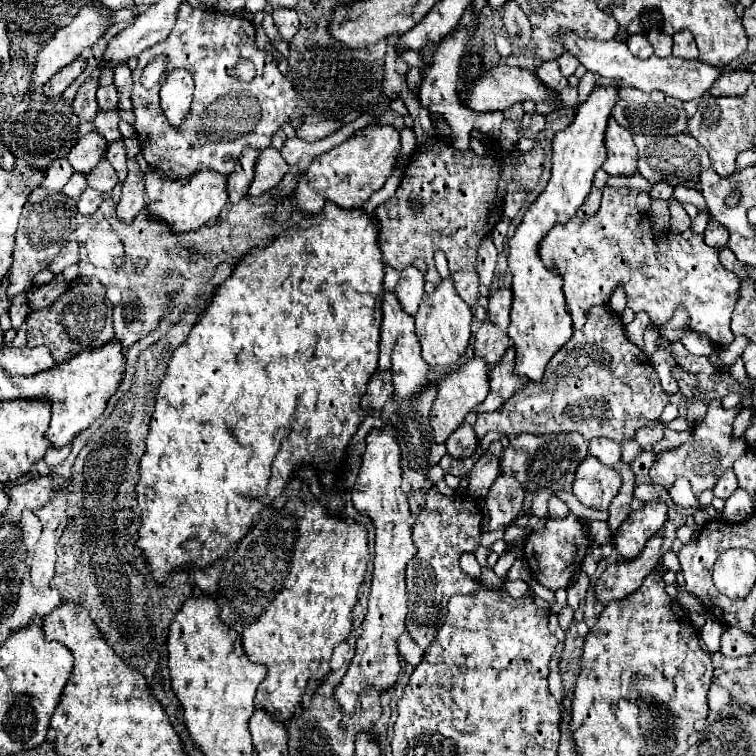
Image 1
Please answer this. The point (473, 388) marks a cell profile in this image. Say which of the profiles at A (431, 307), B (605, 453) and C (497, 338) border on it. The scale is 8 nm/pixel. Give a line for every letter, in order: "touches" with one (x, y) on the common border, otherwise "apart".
A: touches (455, 368)
B: apart
C: touches (483, 360)

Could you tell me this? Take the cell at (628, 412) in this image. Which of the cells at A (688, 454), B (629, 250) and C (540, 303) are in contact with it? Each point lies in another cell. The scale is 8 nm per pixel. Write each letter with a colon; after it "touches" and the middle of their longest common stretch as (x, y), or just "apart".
A: apart
B: touches (582, 325)
C: touches (556, 352)

